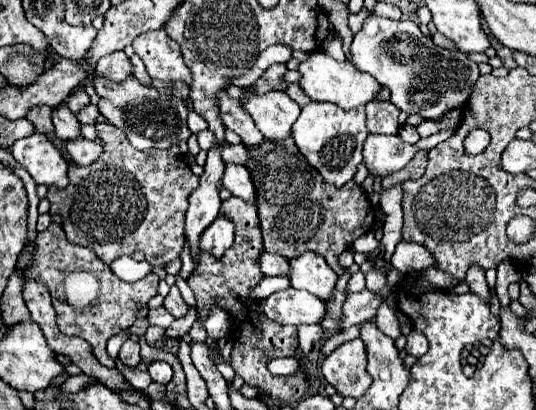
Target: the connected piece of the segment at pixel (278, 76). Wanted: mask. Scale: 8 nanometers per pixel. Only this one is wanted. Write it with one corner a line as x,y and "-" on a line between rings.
271,65
271,67
259,77
259,81
253,85
253,89
259,91
259,93
267,93
267,91
273,91
273,89
281,89
281,91
283,91
283,89
287,87
287,83
283,81
285,71
287,71
285,65

